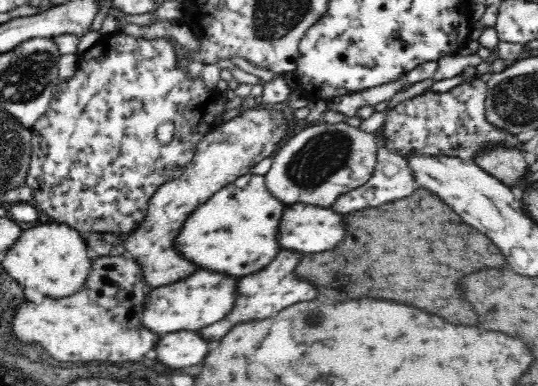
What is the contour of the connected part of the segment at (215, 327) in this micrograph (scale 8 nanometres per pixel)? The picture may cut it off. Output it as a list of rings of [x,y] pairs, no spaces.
[[[281,251],[273,259],[273,263],[269,263],[265,269],[243,277],[239,281],[239,287],[237,287],[237,303],[235,303],[233,311],[225,319],[213,323],[211,327],[205,327],[201,331],[201,335],[207,341],[217,341],[217,339],[223,339],[223,335],[227,335],[237,323],[247,323],[247,321],[253,321],[253,319],[267,319],[273,313],[281,311],[281,309],[285,309],[289,305],[315,299],[317,289],[309,281],[303,281],[303,279],[299,279],[295,275],[295,265],[299,263],[299,259],[301,259],[301,255],[297,251]]]

